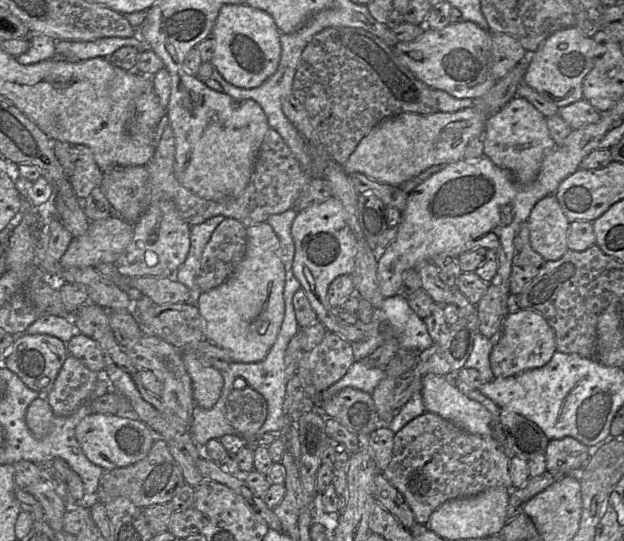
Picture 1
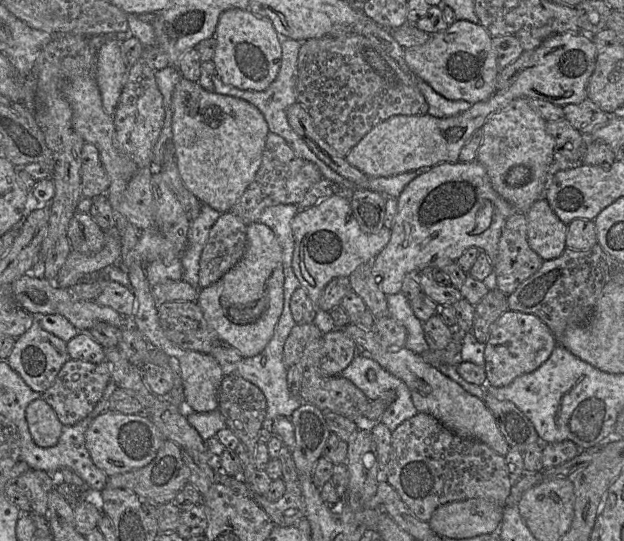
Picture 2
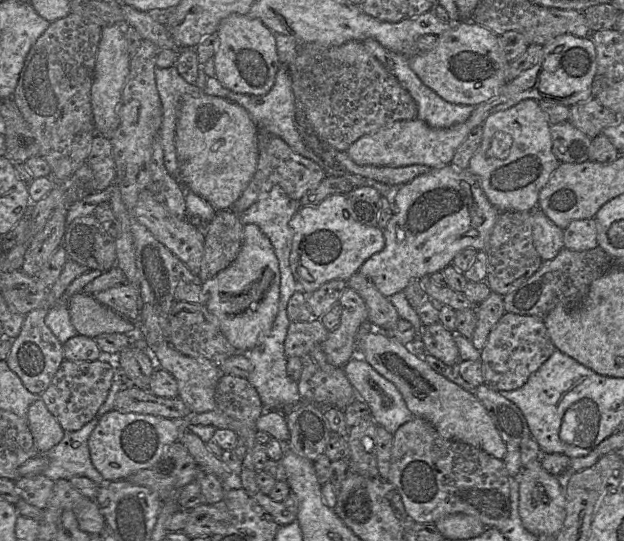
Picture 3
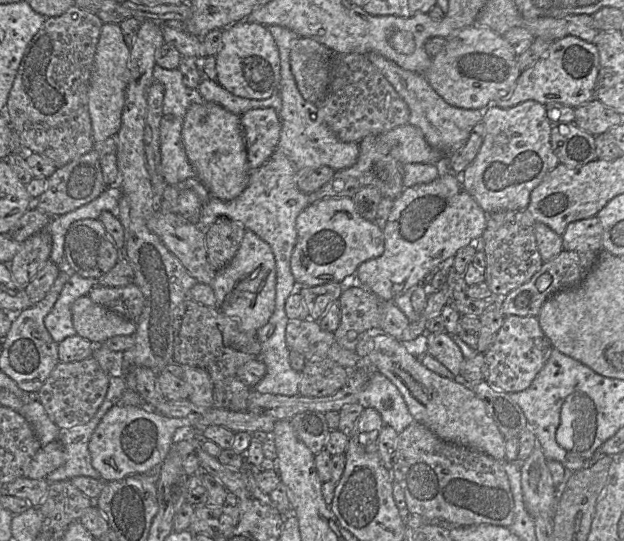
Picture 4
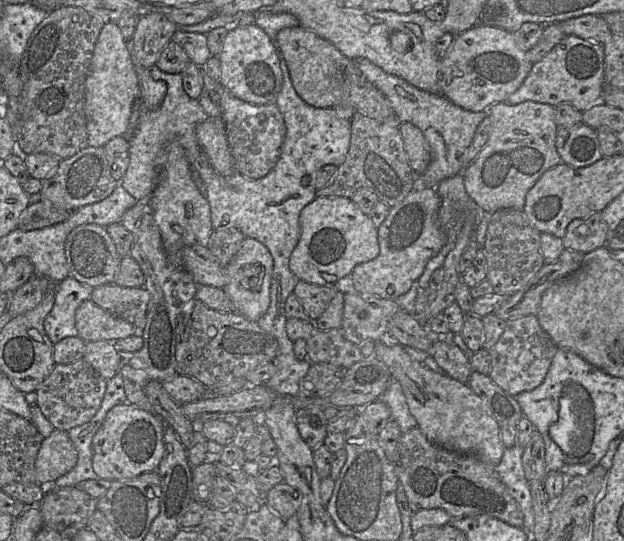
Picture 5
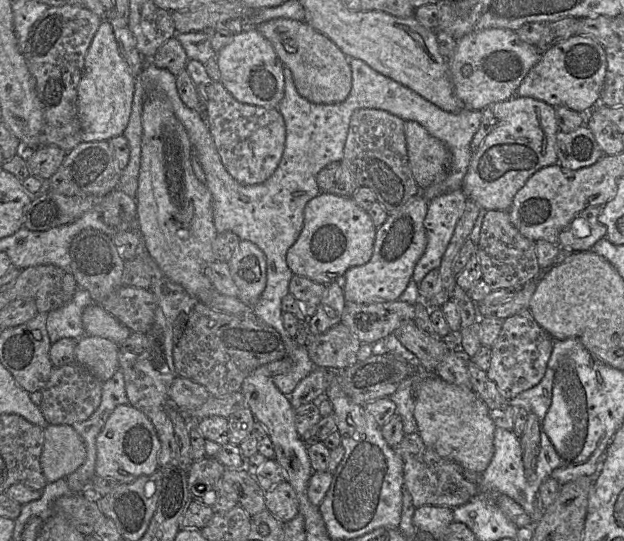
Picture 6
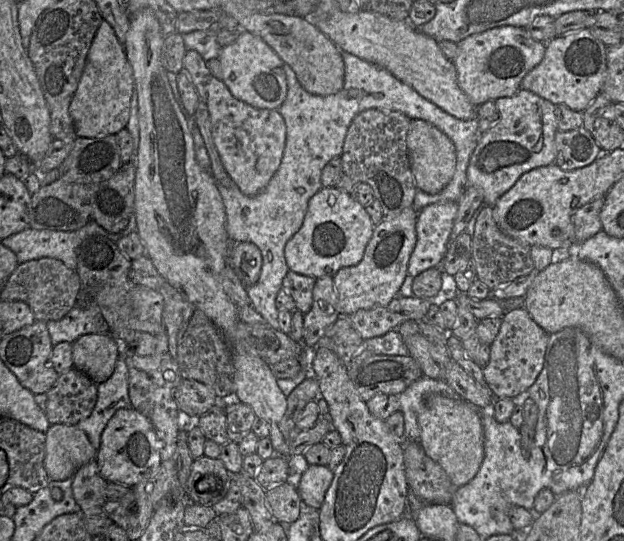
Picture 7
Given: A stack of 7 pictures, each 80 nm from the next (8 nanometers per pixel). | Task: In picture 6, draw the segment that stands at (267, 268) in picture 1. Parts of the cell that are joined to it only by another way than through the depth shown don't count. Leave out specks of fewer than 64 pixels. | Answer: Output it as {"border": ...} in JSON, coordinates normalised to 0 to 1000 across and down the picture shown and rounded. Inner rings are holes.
{"border":[[[385,444],[372,477],[364,484],[383,545],[397,566],[407,564],[426,529],[426,475],[405,447]]]}

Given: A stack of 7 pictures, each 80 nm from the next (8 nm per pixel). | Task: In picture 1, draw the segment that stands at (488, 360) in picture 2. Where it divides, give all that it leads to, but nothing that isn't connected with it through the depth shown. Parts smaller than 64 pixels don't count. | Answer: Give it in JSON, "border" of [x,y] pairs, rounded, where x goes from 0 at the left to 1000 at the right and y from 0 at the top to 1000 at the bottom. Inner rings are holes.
{"border":[[[854,573],[816,577],[806,591],[785,652],[792,699],[814,699],[875,675],[893,649],[886,608],[873,588]]]}

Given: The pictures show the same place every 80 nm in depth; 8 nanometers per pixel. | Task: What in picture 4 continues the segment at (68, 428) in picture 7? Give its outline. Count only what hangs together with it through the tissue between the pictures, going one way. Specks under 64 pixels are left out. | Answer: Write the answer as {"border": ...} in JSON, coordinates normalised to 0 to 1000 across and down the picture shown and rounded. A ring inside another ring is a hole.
{"border":[[[90,811],[67,824],[42,863],[37,882],[46,885],[74,885],[75,878],[88,871],[104,854],[101,823]]]}

